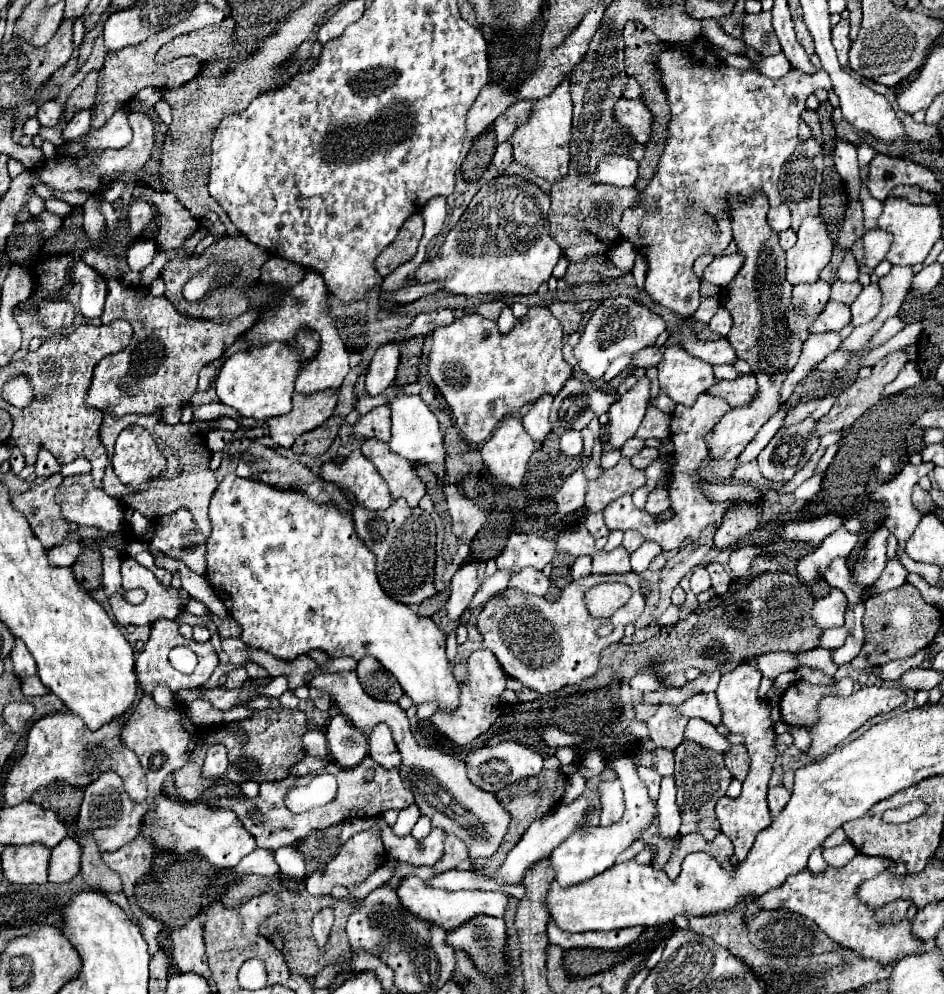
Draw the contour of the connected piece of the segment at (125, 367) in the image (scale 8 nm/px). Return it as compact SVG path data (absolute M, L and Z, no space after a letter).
M106 280L106 284L108 296L102 323L128 320L134 328L134 336L120 354L106 356L98 362L92 386L86 394L86 404L100 412L112 412L112 416L160 412L160 420L174 426L180 422L184 402L196 392L200 368L220 358L236 338L258 320L258 310L250 306L242 316L232 320L232 324L212 324L200 318L182 316L164 296L156 298L146 288L128 288L120 280Z

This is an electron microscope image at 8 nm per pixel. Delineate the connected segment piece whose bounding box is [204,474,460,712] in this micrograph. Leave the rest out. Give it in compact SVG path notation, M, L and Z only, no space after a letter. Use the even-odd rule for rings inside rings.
M228 474L218 484L218 488L216 488L212 500L210 500L208 514L210 514L210 522L212 522L212 534L208 538L208 548L206 548L206 554L204 554L204 560L206 560L206 580L212 586L212 590L216 592L216 596L224 602L228 614L240 624L240 628L242 628L240 638L246 642L246 646L258 648L258 650L266 650L266 652L274 654L280 660L294 660L296 656L306 654L306 652L316 650L316 648L324 650L330 658L352 656L352 658L360 660L362 656L368 654L368 656L374 656L376 660L380 660L382 666L396 676L396 680L400 682L404 694L408 694L416 704L438 700L440 702L438 708L444 710L444 712L450 712L450 710L456 708L460 686L454 680L454 676L450 674L450 668L448 668L448 660L446 660L446 636L438 630L438 626L430 618L414 614L410 610L410 606L392 600L382 590L382 586L378 584L378 578L376 578L376 556L372 556L372 552L368 550L368 546L356 534L352 514L340 510L336 504L318 504L306 492L298 492L298 490L292 492L292 490L286 490L286 488L276 488L276 486L258 482L258 480L252 480L252 478L238 478L236 474Z

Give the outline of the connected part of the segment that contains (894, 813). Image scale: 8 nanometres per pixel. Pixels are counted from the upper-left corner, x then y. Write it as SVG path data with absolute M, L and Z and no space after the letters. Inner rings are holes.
M918 800L918 802L906 804L906 806L896 808L896 810L888 810L884 814L884 820L888 820L888 822L904 822L904 820L912 820L912 818L924 814L924 812L926 812L926 804Z

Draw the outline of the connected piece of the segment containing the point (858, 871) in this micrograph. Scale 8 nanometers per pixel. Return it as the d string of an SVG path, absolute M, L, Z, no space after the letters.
M856 854L856 858L850 864L846 864L844 868L838 868L838 870L828 868L816 876L810 874L808 870L794 874L782 884L782 888L776 888L776 890L756 898L756 904L762 908L768 908L768 910L770 908L786 908L786 910L798 912L798 914L814 920L834 942L838 942L844 948L854 950L858 956L862 956L866 960L876 960L878 964L894 964L906 956L918 954L924 948L924 940L918 940L910 932L910 922L906 918L900 924L880 928L872 920L874 910L864 908L864 904L860 904L860 900L856 900L856 884L860 884L860 880L868 880L868 878L876 876L884 868L892 868L894 872L906 874L904 864L896 864L892 860L878 858L878 856Z

